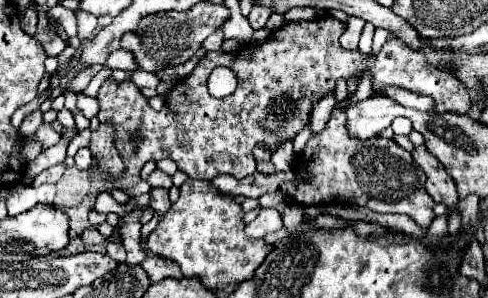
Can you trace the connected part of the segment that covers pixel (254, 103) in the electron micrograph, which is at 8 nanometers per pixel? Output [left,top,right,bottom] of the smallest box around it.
[98,17,472,191]

